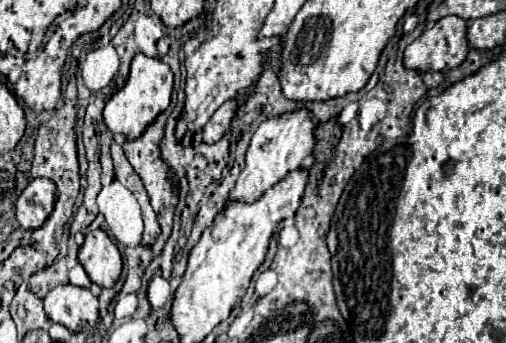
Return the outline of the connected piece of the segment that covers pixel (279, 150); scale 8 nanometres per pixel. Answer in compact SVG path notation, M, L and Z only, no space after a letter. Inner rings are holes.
M295 109L291 113L283 113L277 117L265 119L247 149L247 165L241 171L235 189L231 191L231 201L255 201L269 187L273 187L279 179L283 179L289 171L301 167L303 159L311 155L315 147L315 121L309 109Z

